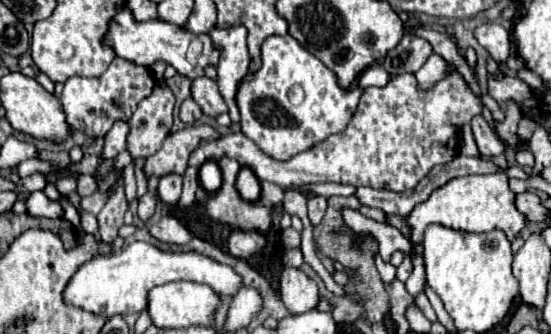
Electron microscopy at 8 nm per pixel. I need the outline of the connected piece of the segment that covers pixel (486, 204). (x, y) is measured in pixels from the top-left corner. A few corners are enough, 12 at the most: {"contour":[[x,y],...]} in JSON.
{"contour":[[503,172],[461,176],[413,208],[429,224],[465,232],[499,228],[515,240],[527,218]]}

